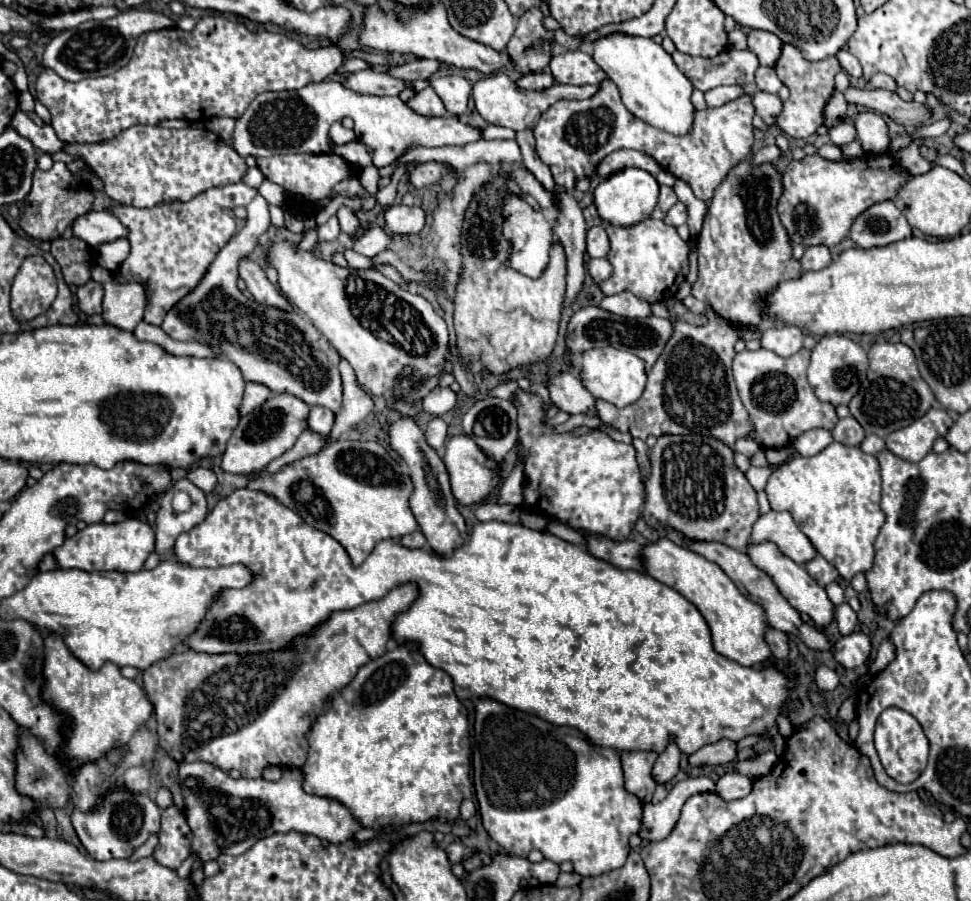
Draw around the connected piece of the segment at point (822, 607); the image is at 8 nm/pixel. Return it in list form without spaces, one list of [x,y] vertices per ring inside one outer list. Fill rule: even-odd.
[[[761,542],[761,544],[749,544],[747,546],[747,556],[751,558],[751,562],[763,570],[765,574],[769,574],[769,578],[773,580],[773,584],[779,588],[779,592],[785,596],[785,600],[799,612],[799,614],[807,614],[811,616],[811,620],[815,622],[817,628],[825,628],[831,618],[833,618],[833,604],[827,598],[825,590],[821,586],[817,586],[817,582],[809,576],[809,572],[805,570],[805,566],[795,564],[793,560],[789,560],[785,554],[781,554],[781,550],[777,548],[777,544],[773,542]]]

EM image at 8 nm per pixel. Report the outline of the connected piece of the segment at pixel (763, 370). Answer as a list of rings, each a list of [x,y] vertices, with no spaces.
[[[801,348],[789,358],[781,358],[771,350],[743,350],[733,360],[733,376],[737,382],[739,396],[753,420],[757,430],[755,440],[763,448],[779,448],[791,444],[799,434],[811,428],[831,430],[837,424],[837,414],[833,404],[823,404],[807,384],[811,352]]]

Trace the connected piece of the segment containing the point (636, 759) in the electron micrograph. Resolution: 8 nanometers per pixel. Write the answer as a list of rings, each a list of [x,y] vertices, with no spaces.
[[[621,752],[621,764],[625,774],[625,790],[635,794],[641,802],[651,802],[657,782],[651,776],[655,752]]]

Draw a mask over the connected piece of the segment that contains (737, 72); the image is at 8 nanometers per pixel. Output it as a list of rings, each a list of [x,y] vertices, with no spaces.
[[[725,50],[715,58],[693,58],[683,52],[673,52],[677,68],[691,84],[707,92],[723,84],[753,84],[753,74],[759,68],[759,58],[751,50]]]

